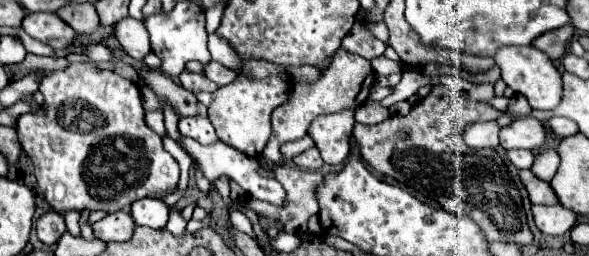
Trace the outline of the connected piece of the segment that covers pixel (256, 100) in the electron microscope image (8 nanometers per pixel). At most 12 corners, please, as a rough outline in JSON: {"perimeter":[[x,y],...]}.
{"perimeter":[[238,74],[212,94],[208,118],[224,144],[260,156],[288,82]]}

